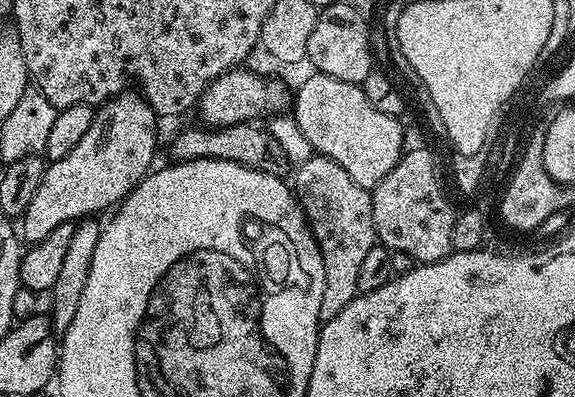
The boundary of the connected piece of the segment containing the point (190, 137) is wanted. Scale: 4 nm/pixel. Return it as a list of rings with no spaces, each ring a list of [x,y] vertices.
[[[243,121],[233,125],[219,127],[199,127],[200,129],[184,129],[172,141],[173,162],[197,161],[199,157],[206,159],[222,159],[230,163],[242,163],[251,169],[266,171],[275,177],[284,177],[290,162],[282,143],[274,139],[271,128],[259,129],[259,124]]]

